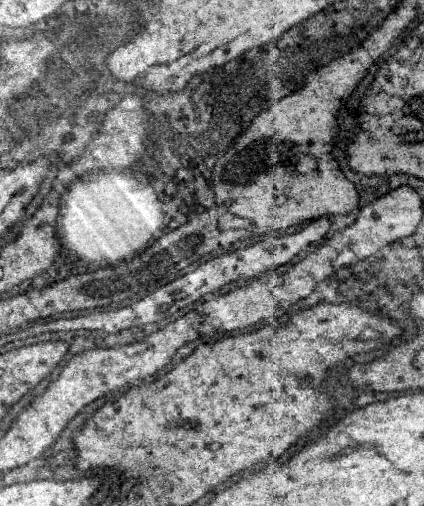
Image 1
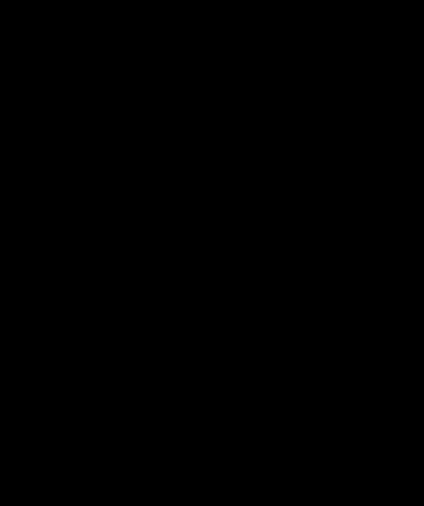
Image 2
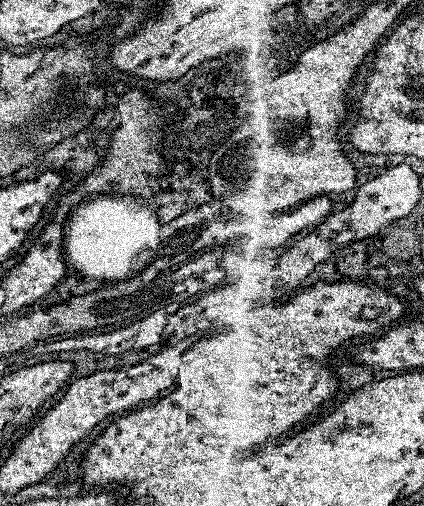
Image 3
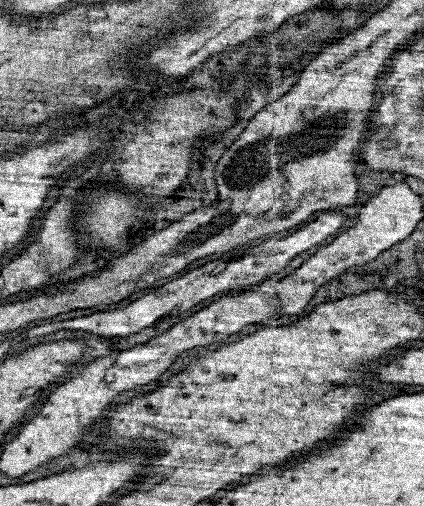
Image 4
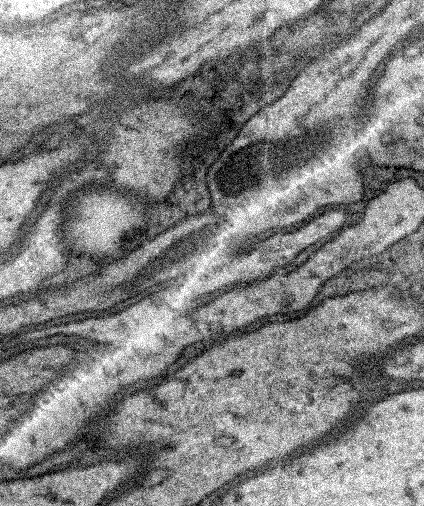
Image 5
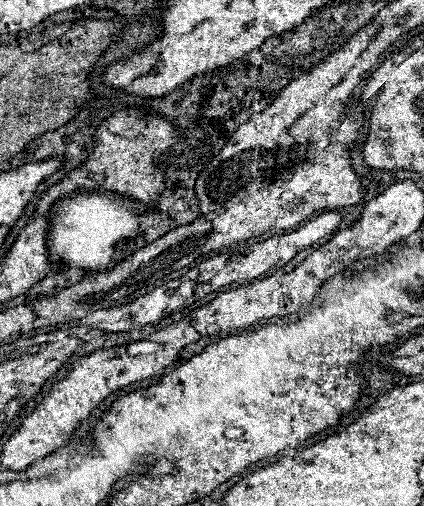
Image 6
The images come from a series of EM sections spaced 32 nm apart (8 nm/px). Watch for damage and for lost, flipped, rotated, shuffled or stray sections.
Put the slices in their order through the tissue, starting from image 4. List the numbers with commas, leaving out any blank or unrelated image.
4, 5, 6, 3, 1

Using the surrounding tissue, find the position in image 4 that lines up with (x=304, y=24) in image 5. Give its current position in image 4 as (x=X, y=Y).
(x=311, y=19)

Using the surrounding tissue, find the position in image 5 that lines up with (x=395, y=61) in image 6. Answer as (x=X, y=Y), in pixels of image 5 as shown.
(x=405, y=53)

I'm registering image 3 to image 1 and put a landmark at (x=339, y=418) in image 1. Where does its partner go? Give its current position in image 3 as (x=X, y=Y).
(x=337, y=398)

